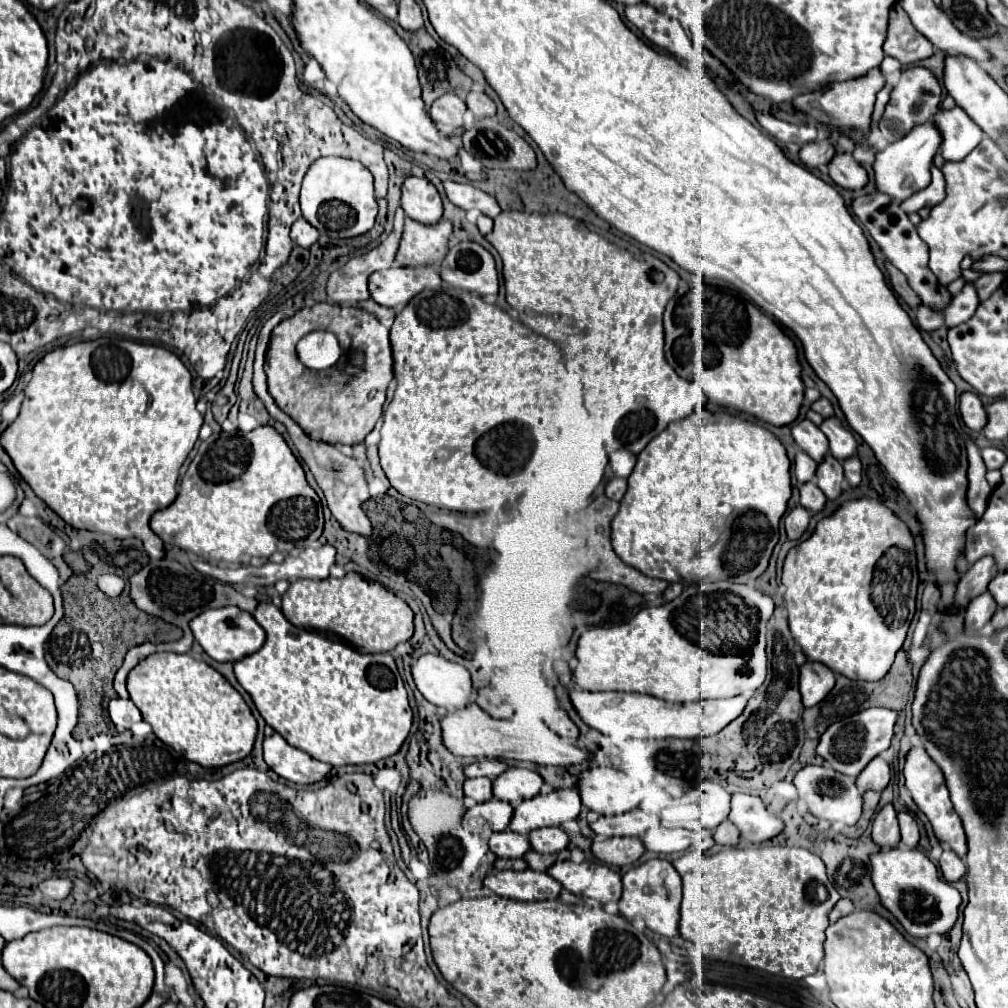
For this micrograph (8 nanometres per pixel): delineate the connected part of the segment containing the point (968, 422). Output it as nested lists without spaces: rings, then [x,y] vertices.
[[[965,392],[961,394],[961,404],[959,404],[959,410],[961,410],[961,416],[963,416],[963,422],[969,430],[975,430],[975,432],[981,432],[987,424],[987,412],[979,400],[977,394],[973,392]]]

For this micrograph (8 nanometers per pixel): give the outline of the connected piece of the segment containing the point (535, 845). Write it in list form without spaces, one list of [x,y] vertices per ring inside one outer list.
[[[553,826],[553,828],[537,828],[537,830],[531,830],[529,832],[529,842],[531,842],[531,848],[535,852],[553,854],[553,852],[559,852],[559,850],[567,848],[569,838],[567,838],[567,834],[561,828]]]

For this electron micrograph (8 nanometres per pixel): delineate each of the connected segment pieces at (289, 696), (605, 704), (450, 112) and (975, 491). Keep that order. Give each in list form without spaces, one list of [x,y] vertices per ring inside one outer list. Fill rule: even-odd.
[[[259,602],[253,618],[265,628],[267,640],[255,654],[237,660],[235,672],[275,732],[333,766],[377,762],[401,748],[413,712],[391,654],[361,654],[345,642],[297,628],[269,602]]]
[[[579,688],[569,690],[571,704],[575,706],[577,714],[583,718],[583,722],[595,730],[599,730],[605,736],[621,734],[621,736],[639,736],[639,738],[703,738],[713,736],[721,728],[725,728],[731,720],[735,720],[747,700],[743,696],[725,698],[725,700],[703,700],[703,702],[689,702],[689,704],[673,704],[665,700],[657,700],[647,694],[627,694],[627,692],[587,692]],[[579,702],[583,702],[583,708],[579,708]],[[599,718],[613,718],[611,722],[597,722]]]
[[[445,94],[445,96],[439,96],[431,104],[429,116],[433,122],[443,122],[443,124],[451,124],[453,128],[459,128],[463,124],[465,110],[467,110],[467,106],[459,96]]]
[[[967,436],[967,454],[969,454],[969,470],[967,470],[967,476],[969,476],[969,490],[967,490],[967,502],[971,506],[971,510],[977,514],[977,518],[985,512],[985,504],[987,504],[987,498],[991,494],[991,486],[989,482],[985,480],[985,464],[981,460],[981,452],[975,444],[975,440],[971,436]]]

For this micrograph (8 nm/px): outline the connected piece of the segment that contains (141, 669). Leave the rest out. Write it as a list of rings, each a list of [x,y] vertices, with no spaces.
[[[157,652],[147,656],[129,672],[127,690],[135,706],[141,710],[143,720],[153,726],[155,736],[191,762],[197,762],[207,768],[221,768],[231,762],[243,760],[253,750],[253,742],[257,736],[257,722],[255,716],[251,714],[251,708],[215,668],[195,660],[191,654]]]

